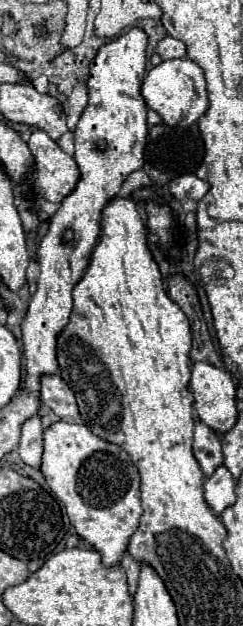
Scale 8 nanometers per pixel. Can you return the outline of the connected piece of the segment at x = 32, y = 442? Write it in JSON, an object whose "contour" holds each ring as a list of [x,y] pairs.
{"contour":[[[39,415],[29,417],[23,425],[21,425],[21,441],[17,447],[21,459],[39,469],[41,467],[41,453],[43,453],[43,427],[41,427],[41,419]]]}

